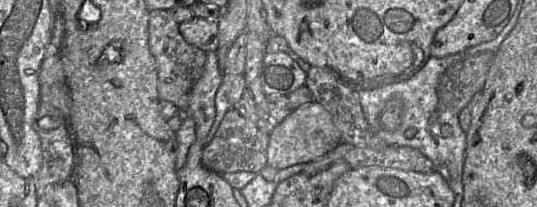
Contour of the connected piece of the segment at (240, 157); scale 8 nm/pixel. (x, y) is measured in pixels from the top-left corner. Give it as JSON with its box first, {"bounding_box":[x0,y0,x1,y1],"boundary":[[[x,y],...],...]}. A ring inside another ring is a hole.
{"bounding_box":[201,108,269,174],"boundary":[[[234,108],[226,112],[210,143],[202,151],[201,163],[209,170],[222,174],[250,172],[259,174],[267,164],[269,134],[261,132]]]}

